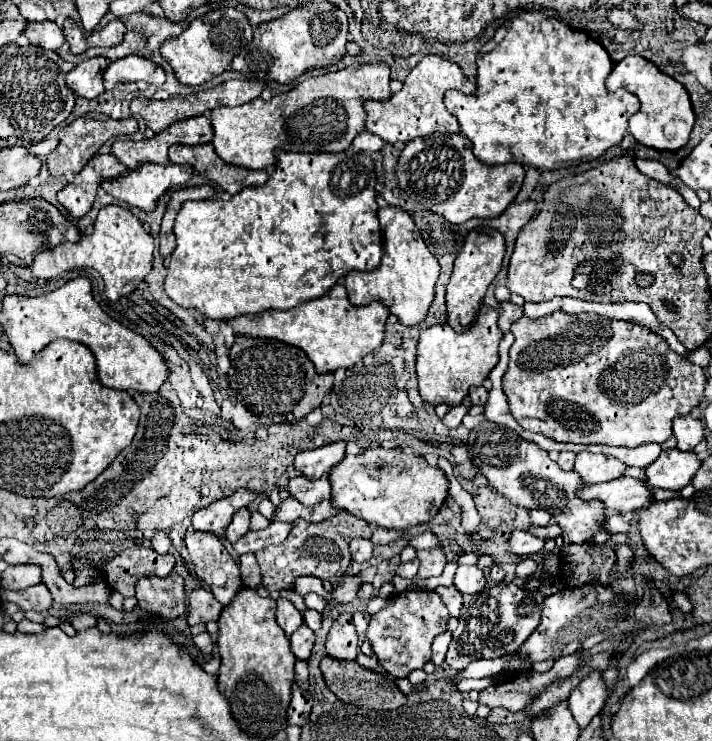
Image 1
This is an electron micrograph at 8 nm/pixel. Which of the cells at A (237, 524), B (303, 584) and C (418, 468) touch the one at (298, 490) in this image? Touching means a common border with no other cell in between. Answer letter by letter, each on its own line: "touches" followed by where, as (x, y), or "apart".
A: apart
B: apart
C: touches (330, 486)

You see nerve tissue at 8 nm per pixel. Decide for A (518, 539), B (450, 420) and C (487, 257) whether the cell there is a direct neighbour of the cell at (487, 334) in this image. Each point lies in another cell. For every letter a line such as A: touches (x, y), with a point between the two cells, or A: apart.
A: apart
B: touches (460, 402)
C: touches (470, 324)

